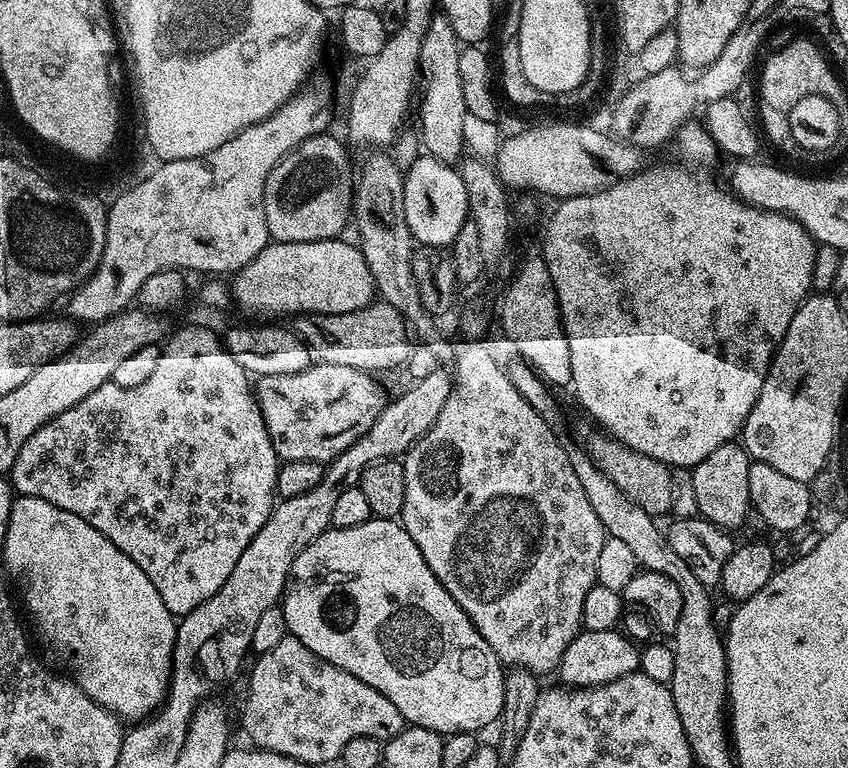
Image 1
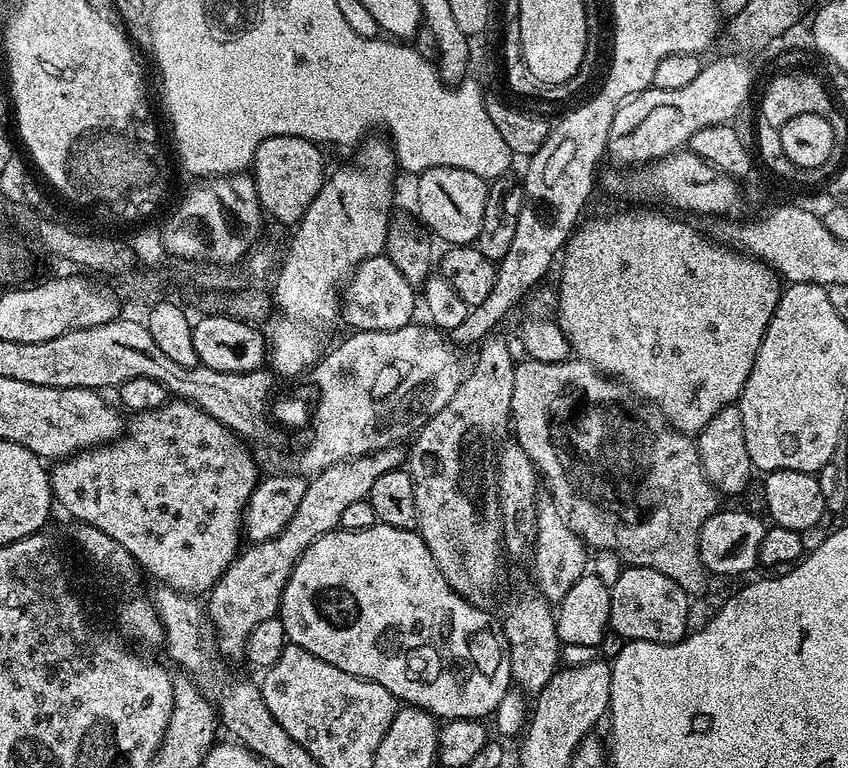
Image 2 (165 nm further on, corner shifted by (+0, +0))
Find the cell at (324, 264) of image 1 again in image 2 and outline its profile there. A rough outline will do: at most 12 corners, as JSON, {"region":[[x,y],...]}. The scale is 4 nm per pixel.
{"region":[[386,254],[363,260],[342,289],[358,332],[413,323],[417,291]]}

